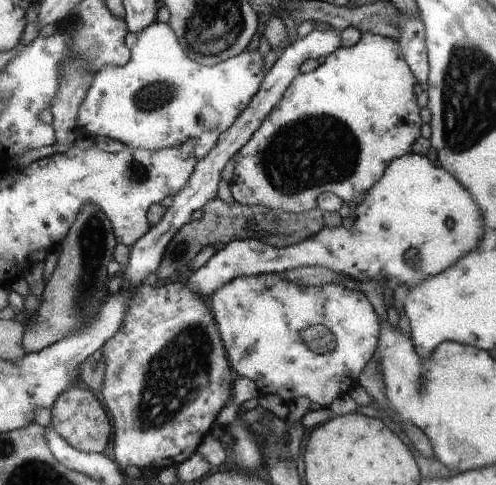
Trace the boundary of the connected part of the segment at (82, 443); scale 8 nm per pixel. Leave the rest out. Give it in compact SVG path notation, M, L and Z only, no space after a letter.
M71 386L62 392L51 408L51 427L58 432L70 446L84 453L102 453L110 440L110 420L102 404L88 388Z

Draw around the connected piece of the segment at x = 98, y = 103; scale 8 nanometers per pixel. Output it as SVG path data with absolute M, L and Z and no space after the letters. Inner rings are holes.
M154 20L142 32L128 32L124 44L130 48L132 58L121 66L102 66L95 74L93 86L80 104L78 128L83 134L103 136L119 140L126 147L157 151L166 148L180 148L188 140L194 142L194 158L201 161L214 148L219 135L234 124L243 110L258 94L264 72L264 56L260 52L242 52L224 62L206 66L188 58L169 23Z

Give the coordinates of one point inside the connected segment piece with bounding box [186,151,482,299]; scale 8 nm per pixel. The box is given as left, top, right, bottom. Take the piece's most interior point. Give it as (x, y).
(415, 205)

